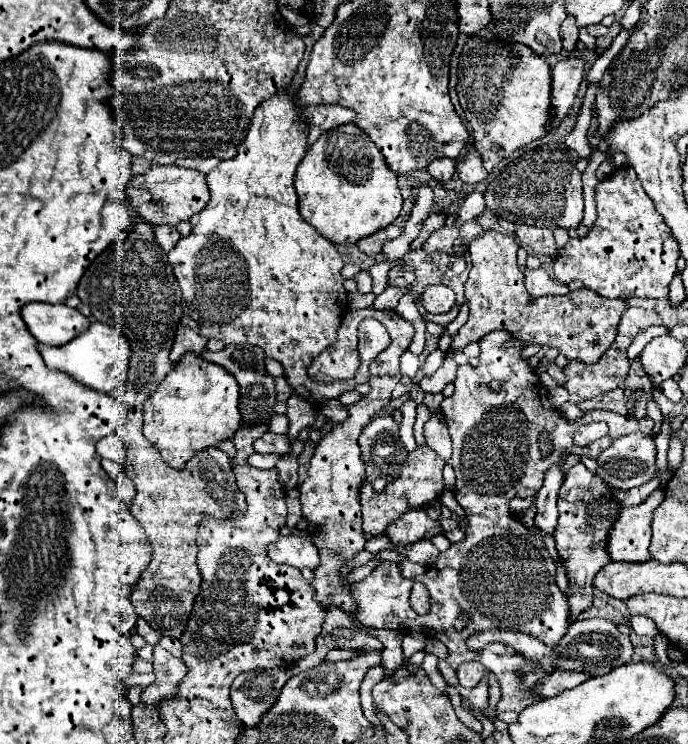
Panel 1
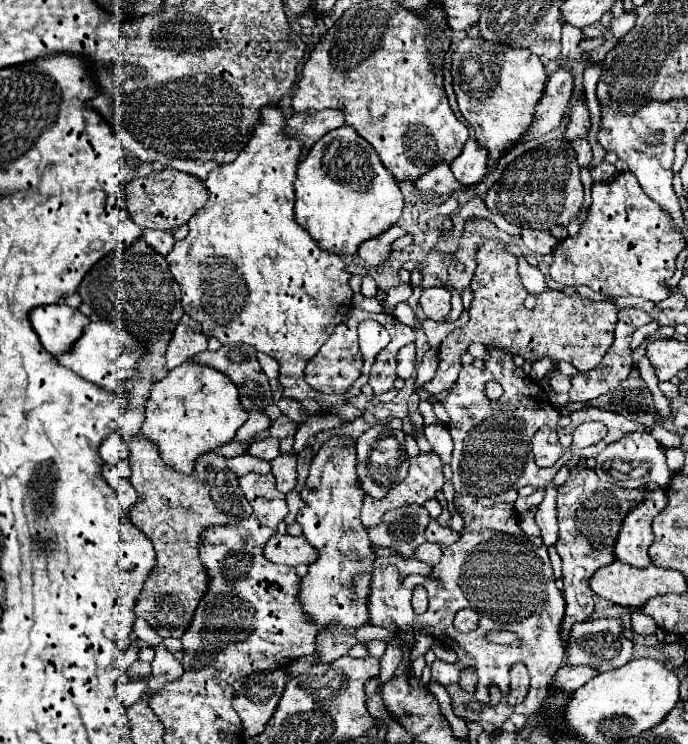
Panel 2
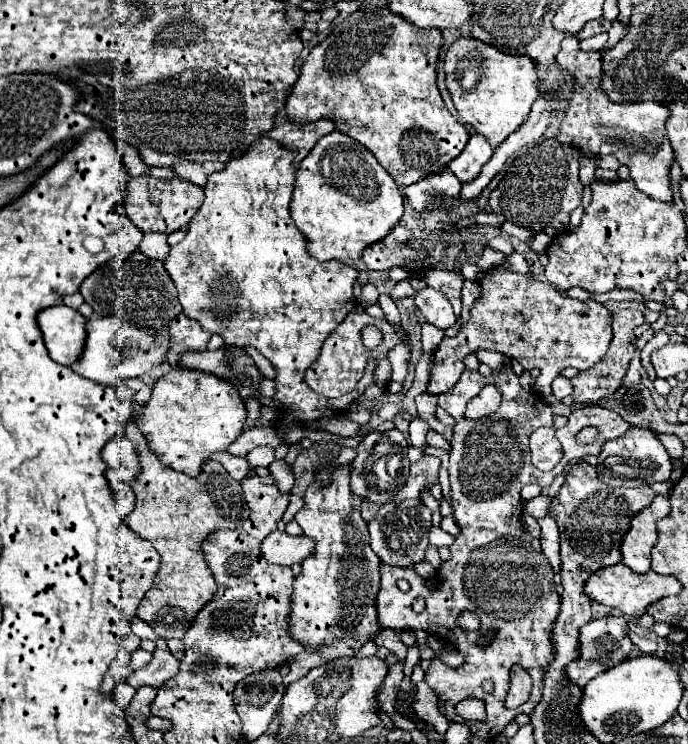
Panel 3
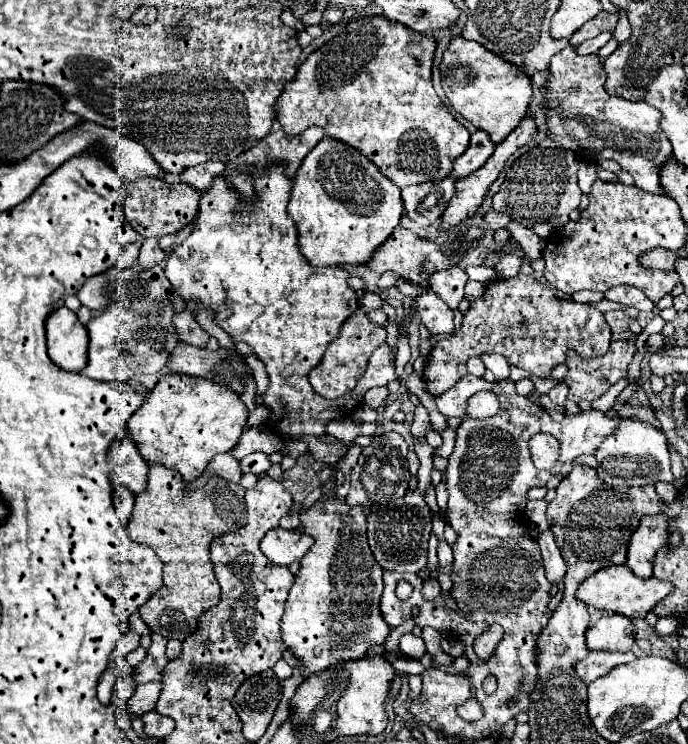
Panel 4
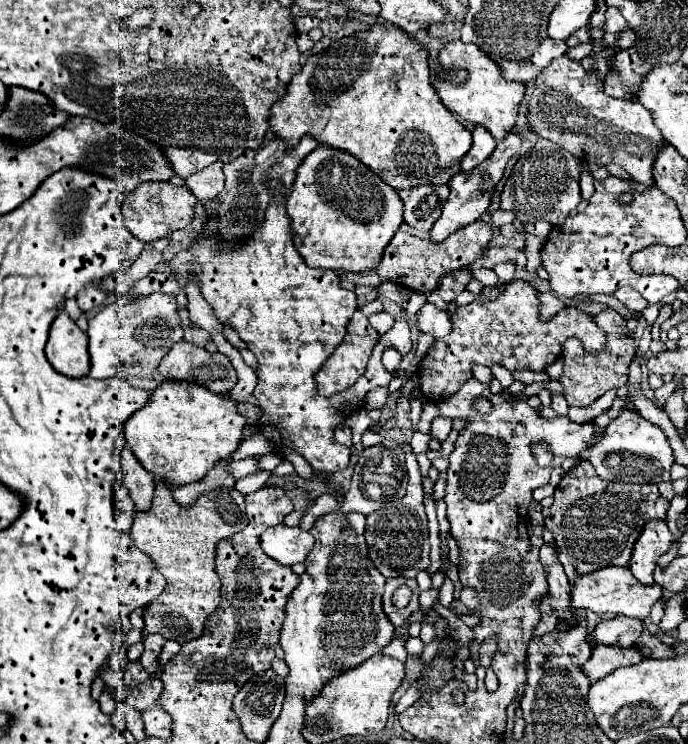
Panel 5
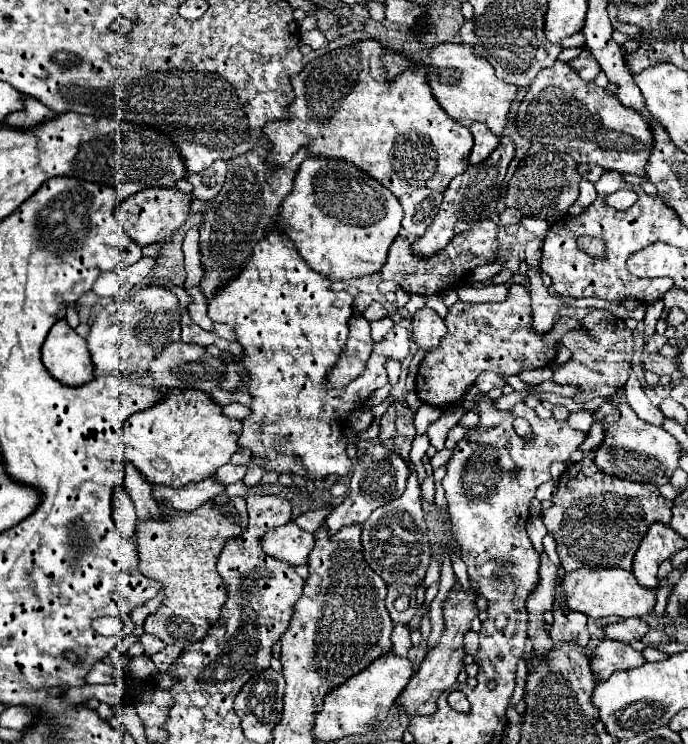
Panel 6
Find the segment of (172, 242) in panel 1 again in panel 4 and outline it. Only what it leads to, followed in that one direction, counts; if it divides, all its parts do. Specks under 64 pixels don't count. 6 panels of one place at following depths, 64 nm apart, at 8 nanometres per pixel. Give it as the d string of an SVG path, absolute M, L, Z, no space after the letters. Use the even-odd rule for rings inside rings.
M146 240L140 248L140 258L138 258L138 270L150 270L152 266L160 264L164 260L164 252L160 250L160 246L156 244L156 240Z

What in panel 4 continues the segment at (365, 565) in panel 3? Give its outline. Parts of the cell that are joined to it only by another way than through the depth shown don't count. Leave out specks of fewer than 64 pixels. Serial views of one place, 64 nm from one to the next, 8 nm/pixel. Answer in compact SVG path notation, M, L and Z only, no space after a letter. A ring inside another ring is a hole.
M320 498L300 520L304 532L316 542L302 558L302 568L290 588L282 616L282 642L298 660L302 678L310 678L340 660L364 658L370 646L386 642L390 626L380 612L384 572L372 560L362 508L348 508L336 498Z

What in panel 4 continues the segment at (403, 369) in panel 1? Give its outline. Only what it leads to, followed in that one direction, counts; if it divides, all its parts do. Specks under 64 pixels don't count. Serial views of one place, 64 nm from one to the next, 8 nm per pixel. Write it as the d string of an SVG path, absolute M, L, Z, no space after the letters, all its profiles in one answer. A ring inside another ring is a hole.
M268 168L268 172L256 176L258 202L252 210L242 210L236 192L226 188L224 176L218 176L214 186L200 198L198 222L192 234L170 254L166 276L186 300L190 312L196 302L206 304L214 312L216 324L230 330L232 338L250 344L264 362L270 384L260 398L270 408L268 430L286 440L306 442L314 460L334 466L346 456L348 448L322 442L328 434L326 424L346 418L346 408L354 414L366 390L396 380L394 356L382 344L370 356L368 370L358 386L336 400L326 400L312 390L308 374L322 360L328 344L338 338L346 318L358 308L358 296L348 288L348 274L342 268L310 266L298 252L296 226L286 212L290 188L292 182L280 168Z

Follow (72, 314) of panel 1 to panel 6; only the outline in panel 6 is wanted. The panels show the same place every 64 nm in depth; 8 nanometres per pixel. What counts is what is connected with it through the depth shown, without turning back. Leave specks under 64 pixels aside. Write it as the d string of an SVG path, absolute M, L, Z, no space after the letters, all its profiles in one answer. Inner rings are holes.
M66 320L50 328L40 350L40 360L48 374L66 386L76 388L94 380L94 364L86 340L82 340Z

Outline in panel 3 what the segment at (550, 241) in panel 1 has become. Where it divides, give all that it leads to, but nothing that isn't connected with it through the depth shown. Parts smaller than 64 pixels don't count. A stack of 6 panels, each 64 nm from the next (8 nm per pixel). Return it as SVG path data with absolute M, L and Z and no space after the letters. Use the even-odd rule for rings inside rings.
M536 232L536 236L534 236L534 240L528 244L536 254L544 254L546 252L546 248L548 248L548 244L550 244L550 236L548 234L544 234L544 232Z

